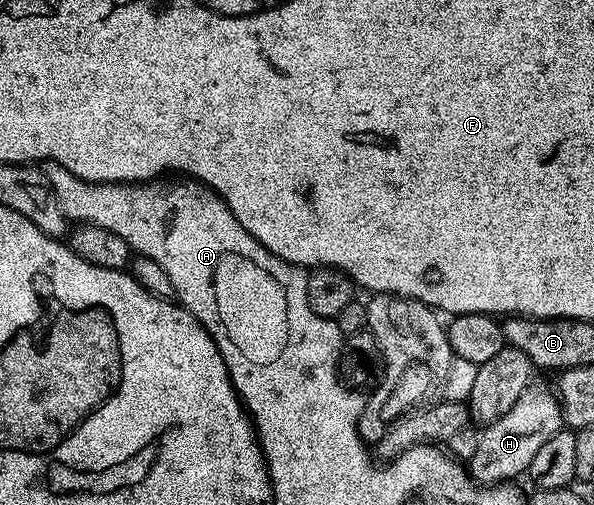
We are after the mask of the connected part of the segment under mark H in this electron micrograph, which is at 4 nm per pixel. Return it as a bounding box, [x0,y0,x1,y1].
[468,385,563,485]

